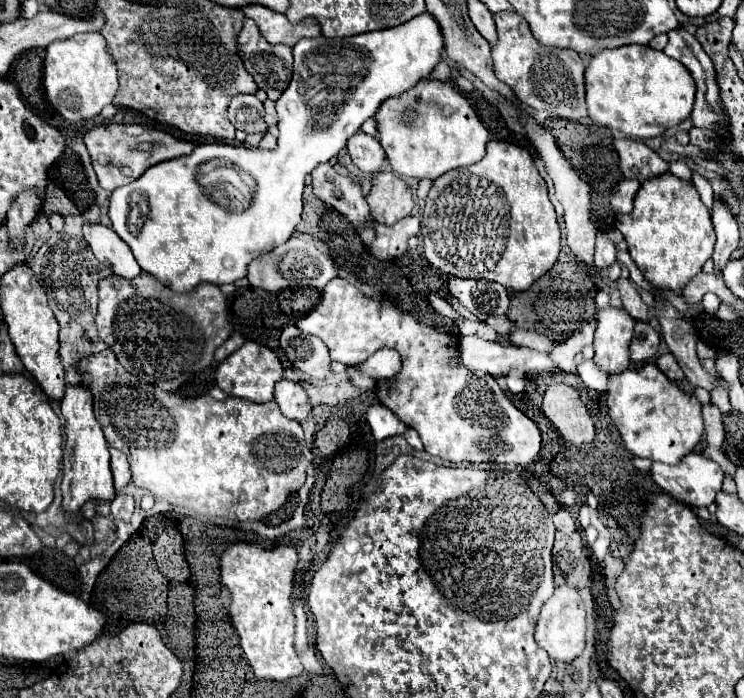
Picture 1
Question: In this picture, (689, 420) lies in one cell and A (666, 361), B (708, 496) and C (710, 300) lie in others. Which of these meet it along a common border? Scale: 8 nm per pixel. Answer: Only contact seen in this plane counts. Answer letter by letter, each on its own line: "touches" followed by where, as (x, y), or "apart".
A: touches (664, 373)
B: touches (674, 463)
C: apart

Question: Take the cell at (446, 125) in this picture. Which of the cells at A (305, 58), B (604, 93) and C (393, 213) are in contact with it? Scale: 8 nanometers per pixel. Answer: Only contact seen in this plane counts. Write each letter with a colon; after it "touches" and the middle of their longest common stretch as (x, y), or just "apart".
A: touches (399, 94)
B: apart
C: touches (399, 176)

